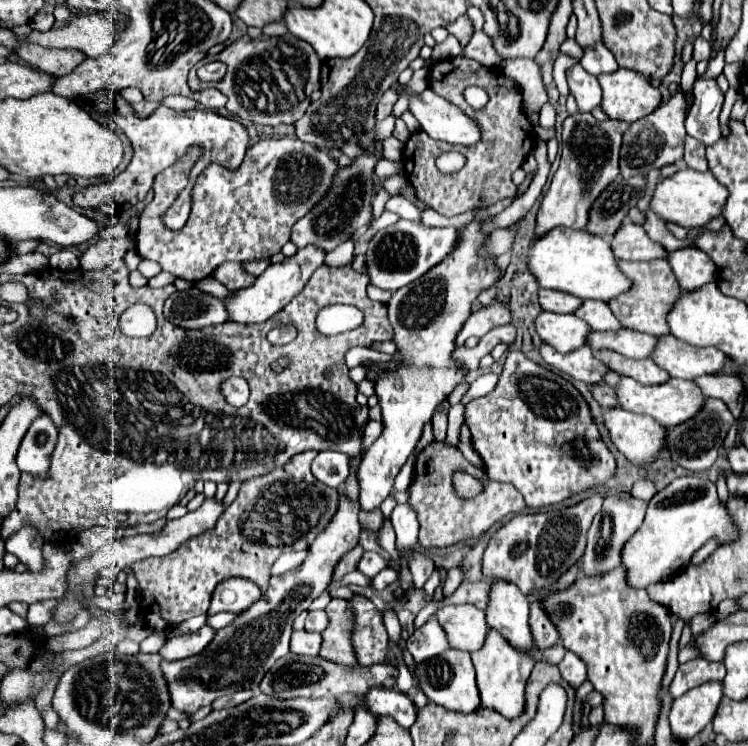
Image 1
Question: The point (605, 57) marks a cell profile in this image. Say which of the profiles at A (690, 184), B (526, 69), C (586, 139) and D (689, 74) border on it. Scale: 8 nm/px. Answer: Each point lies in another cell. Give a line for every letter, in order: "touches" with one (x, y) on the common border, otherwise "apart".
A: apart
B: apart
C: apart
D: apart

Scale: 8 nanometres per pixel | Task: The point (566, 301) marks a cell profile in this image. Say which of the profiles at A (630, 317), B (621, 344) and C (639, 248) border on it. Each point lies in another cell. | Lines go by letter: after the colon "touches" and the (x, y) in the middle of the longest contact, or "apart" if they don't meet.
A: apart
B: apart
C: apart

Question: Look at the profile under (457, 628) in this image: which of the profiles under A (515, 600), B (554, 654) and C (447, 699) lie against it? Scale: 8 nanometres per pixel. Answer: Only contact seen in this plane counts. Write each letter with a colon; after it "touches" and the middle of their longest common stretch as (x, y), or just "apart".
A: touches (487, 620)
B: apart
C: touches (460, 650)

